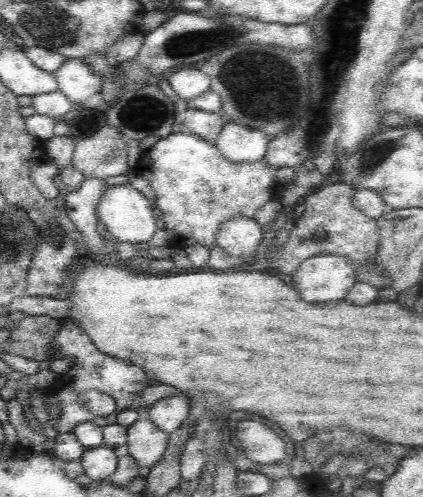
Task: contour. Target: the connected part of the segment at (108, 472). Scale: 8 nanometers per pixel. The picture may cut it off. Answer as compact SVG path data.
M110 447L86 449L80 463L92 481L110 480L115 474L119 458Z

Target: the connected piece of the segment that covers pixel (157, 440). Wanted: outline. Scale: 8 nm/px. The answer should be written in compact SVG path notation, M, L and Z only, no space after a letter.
M138 420L127 427L128 455L140 467L152 469L164 456L169 434L162 432L151 420Z

